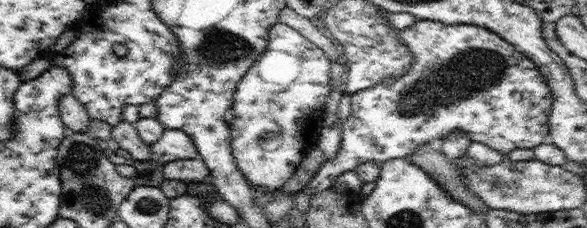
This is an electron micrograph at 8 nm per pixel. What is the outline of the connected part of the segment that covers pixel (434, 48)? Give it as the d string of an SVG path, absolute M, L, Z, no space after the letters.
M417 19L417 21L408 28L398 30L399 40L405 44L408 48L408 52L412 55L413 63L411 67L407 69L407 73L403 73L401 77L391 77L387 81L383 81L375 86L367 87L363 90L358 90L351 95L351 114L349 118L346 118L345 124L343 124L343 134L341 134L341 146L337 152L337 158L333 160L325 161L318 171L313 175L309 183L300 190L308 195L315 195L333 187L337 176L341 176L343 172L347 170L355 171L357 166L369 160L375 160L375 162L382 162L393 160L394 158L409 159L409 156L417 150L415 146L423 146L431 142L431 140L444 140L453 132L461 132L467 134L471 138L471 142L481 142L493 150L497 150L499 154L503 154L504 160L509 159L509 153L517 148L535 148L541 143L548 141L549 125L548 116L551 112L553 104L553 92L549 88L549 84L545 82L545 78L541 76L541 72L537 65L535 65L529 58L526 58L523 54L520 54L512 44L509 44L504 38L501 38L498 34L491 32L489 29L483 27L477 27L470 24L445 24L439 21L430 21L427 19Z

